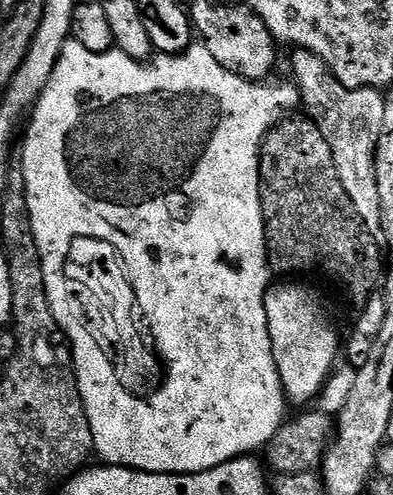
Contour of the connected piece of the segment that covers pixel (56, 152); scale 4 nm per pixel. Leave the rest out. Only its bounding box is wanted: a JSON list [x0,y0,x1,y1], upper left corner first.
[19,40,301,474]

